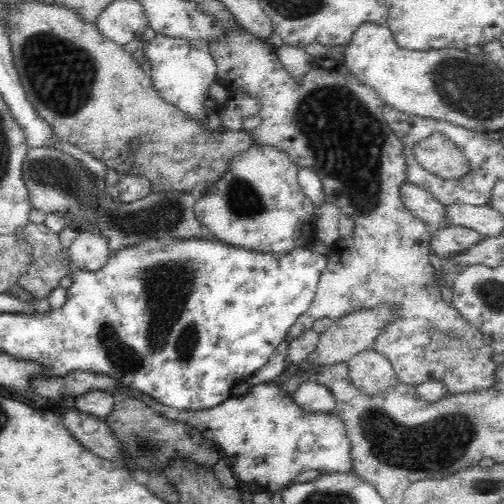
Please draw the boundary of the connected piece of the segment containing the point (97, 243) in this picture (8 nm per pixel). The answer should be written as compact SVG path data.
M78 231L74 242L69 246L70 260L78 269L96 271L109 260L109 239L98 232Z

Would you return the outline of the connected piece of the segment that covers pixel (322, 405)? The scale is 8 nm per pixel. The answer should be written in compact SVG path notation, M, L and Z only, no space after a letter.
M316 380L302 383L292 394L295 404L307 412L333 412L334 395Z

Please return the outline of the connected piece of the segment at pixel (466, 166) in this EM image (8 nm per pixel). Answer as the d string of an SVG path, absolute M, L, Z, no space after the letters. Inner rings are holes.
M442 134L427 136L412 148L416 162L442 179L460 180L471 171L471 164L460 149Z

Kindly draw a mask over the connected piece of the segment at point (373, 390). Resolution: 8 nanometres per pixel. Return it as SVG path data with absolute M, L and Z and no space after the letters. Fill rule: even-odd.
M372 348L350 356L346 363L351 383L364 394L378 394L400 383L392 363Z

